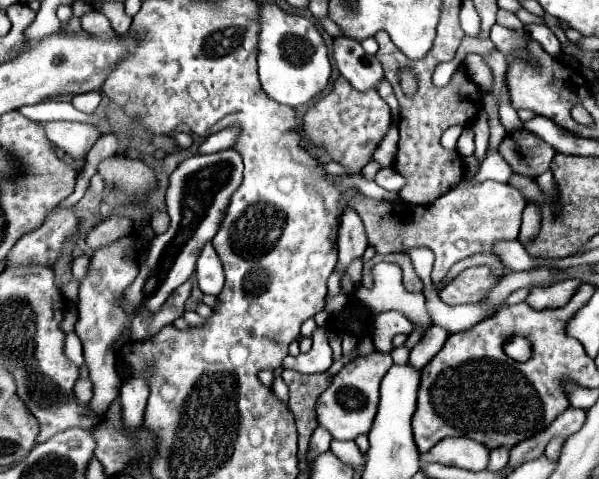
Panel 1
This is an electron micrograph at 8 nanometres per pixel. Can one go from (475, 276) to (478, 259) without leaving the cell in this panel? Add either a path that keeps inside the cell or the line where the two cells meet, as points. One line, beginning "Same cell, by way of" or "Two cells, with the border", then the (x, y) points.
Two cells, with the border (441, 292), (444, 289), (444, 287), (446, 287), (448, 283), (453, 281), (459, 274), (464, 273), (464, 271), (470, 267), (475, 267)

